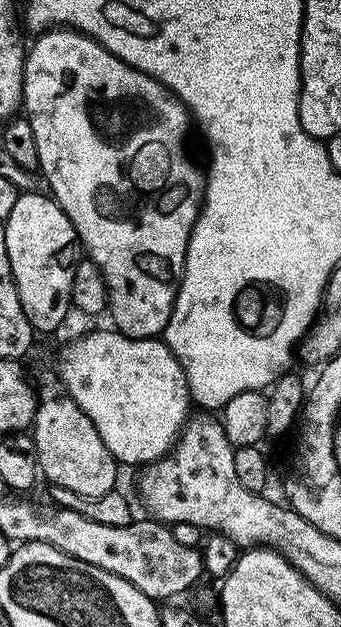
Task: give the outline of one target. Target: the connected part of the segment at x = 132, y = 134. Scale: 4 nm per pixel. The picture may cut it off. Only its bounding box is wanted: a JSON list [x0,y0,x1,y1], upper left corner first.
[23,26,205,338]

